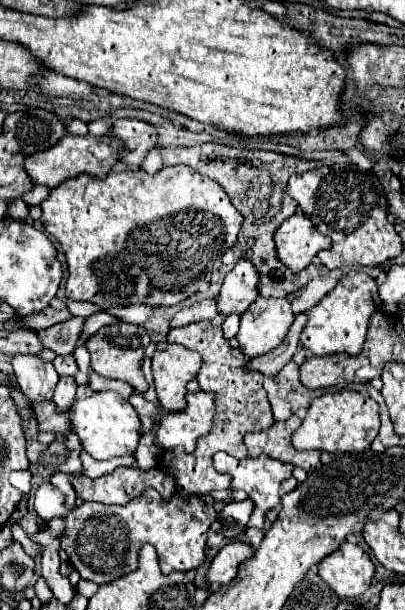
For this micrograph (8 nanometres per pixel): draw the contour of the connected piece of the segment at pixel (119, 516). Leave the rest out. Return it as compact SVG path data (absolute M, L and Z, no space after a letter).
M148 488L142 496L124 506L84 502L74 508L66 518L66 532L60 544L80 576L98 586L134 572L138 568L140 546L144 544L156 548L164 574L188 572L198 568L206 558L206 532L214 518L214 506L206 504L200 496L184 500L180 494L174 494L170 500L162 500L156 490Z

